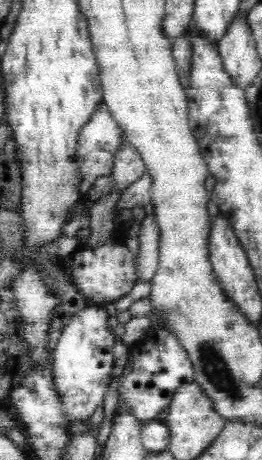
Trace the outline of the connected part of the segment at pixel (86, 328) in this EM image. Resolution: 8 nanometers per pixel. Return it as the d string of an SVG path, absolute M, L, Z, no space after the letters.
M88 305L72 314L56 344L53 357L56 383L63 396L64 408L75 421L90 419L107 394L108 379L115 366L116 334L110 329L111 322L112 318L104 306Z

